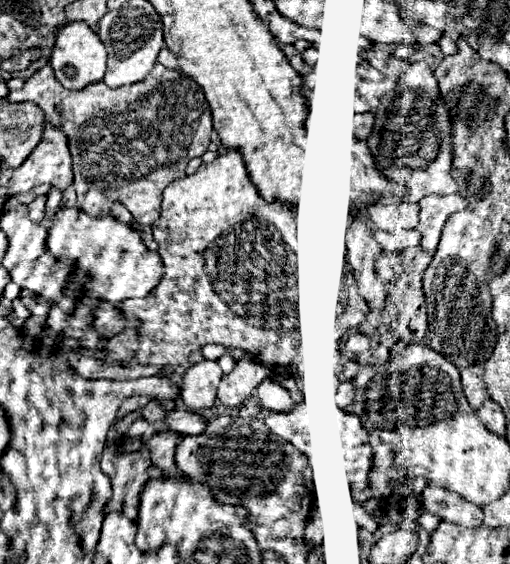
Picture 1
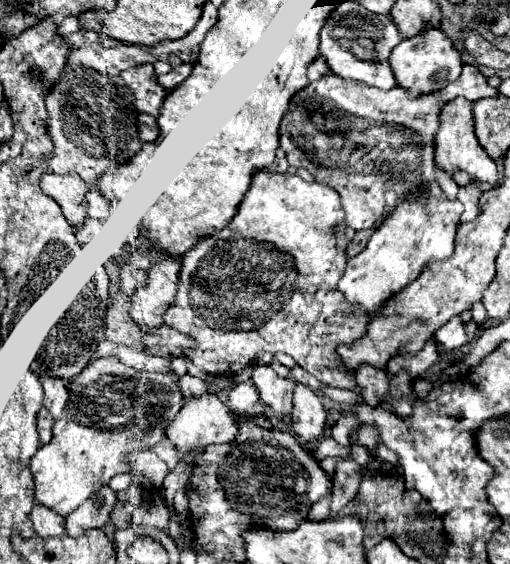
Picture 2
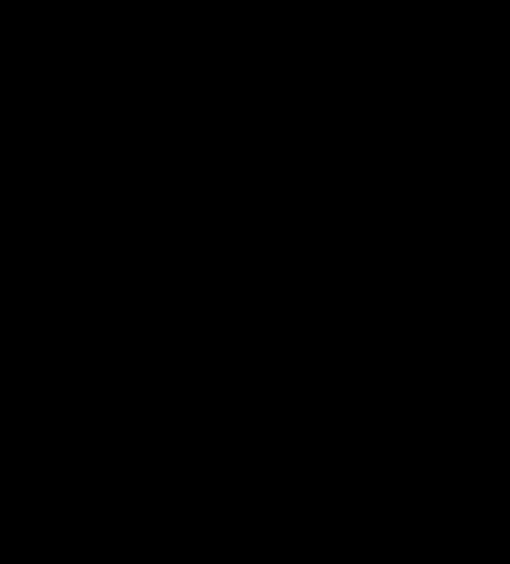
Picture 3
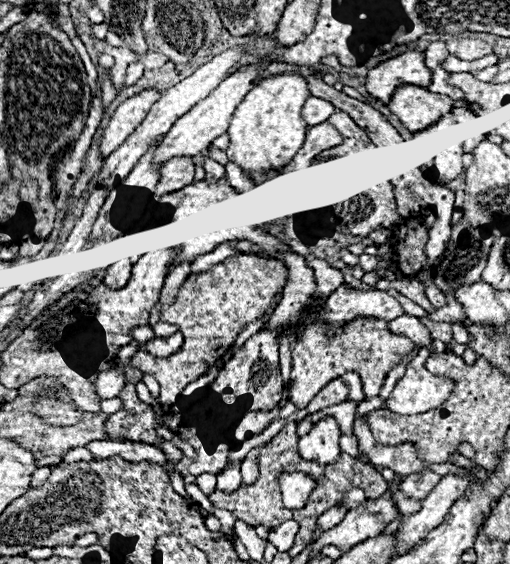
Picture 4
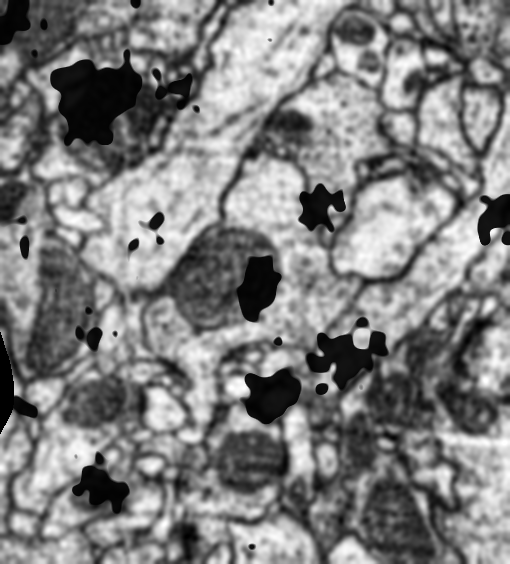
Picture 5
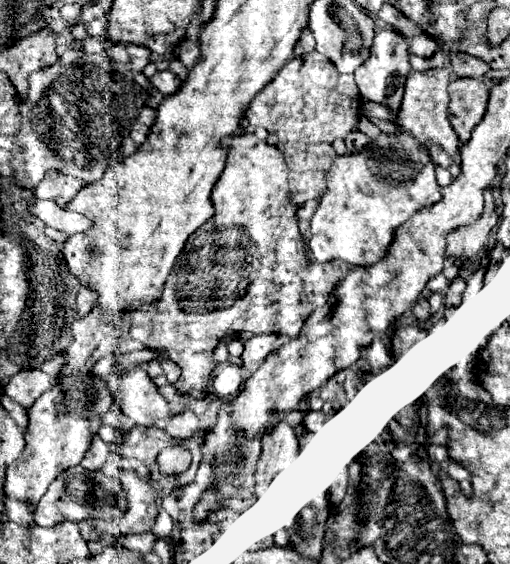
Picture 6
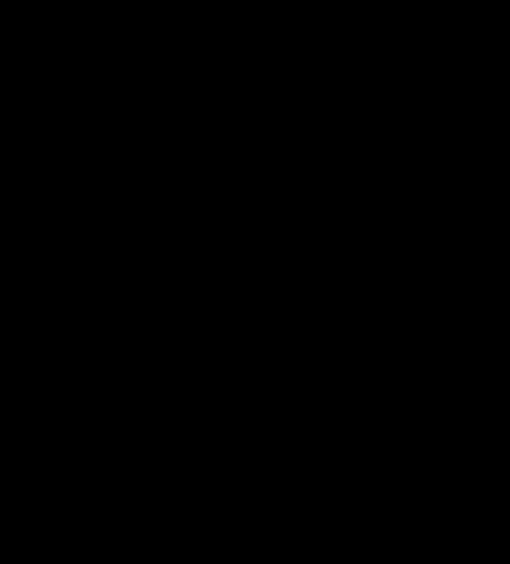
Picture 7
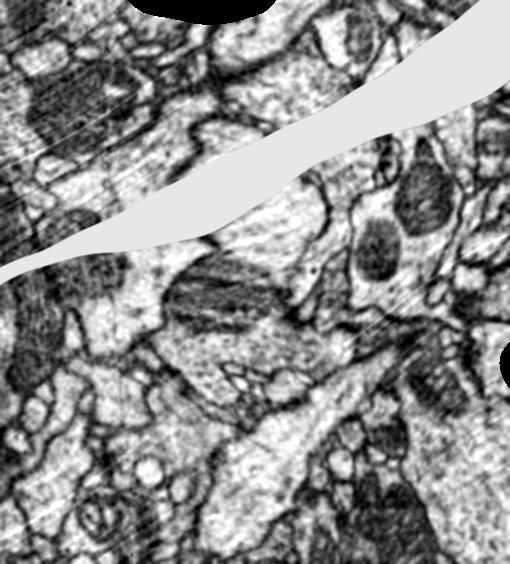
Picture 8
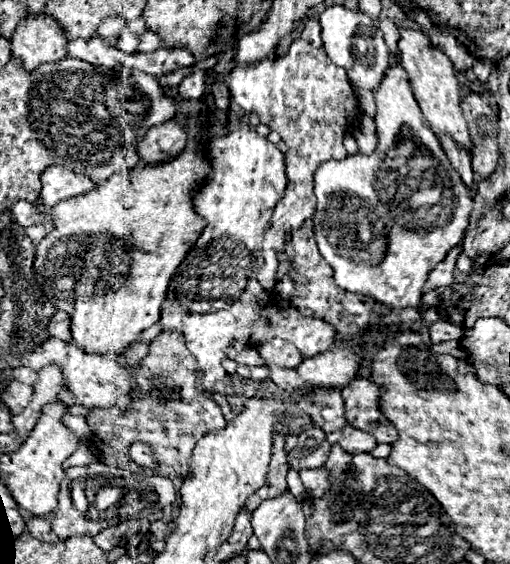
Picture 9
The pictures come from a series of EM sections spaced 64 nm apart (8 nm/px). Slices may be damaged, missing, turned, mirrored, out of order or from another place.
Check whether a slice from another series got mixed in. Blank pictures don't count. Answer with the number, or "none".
4

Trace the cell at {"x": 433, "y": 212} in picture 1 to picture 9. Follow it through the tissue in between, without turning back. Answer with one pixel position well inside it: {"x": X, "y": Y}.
{"x": 59, "y": 184}

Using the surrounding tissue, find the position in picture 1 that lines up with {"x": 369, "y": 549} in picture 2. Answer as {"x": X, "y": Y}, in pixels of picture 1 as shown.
{"x": 137, "y": 528}

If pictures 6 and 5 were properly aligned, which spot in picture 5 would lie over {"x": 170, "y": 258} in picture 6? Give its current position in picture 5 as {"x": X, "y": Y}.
{"x": 174, "y": 264}

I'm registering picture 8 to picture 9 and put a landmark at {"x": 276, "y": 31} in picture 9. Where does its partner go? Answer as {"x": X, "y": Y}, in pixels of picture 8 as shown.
{"x": 264, "y": 36}

